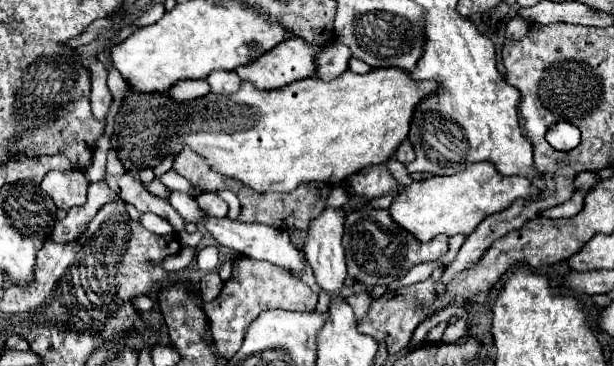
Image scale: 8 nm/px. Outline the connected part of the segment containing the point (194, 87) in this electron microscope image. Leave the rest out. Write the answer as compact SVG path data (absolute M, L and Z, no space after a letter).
M178 81L174 87L170 87L170 97L174 95L176 101L188 101L196 99L200 95L206 95L210 91L210 85L206 81Z

